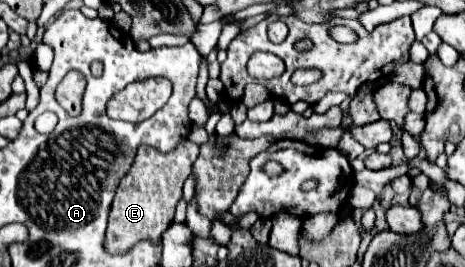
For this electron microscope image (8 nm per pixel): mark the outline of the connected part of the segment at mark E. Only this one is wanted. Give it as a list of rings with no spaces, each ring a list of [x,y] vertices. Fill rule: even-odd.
[[[184,141],[176,151],[170,153],[152,151],[152,147],[140,147],[132,169],[120,181],[110,209],[104,243],[108,251],[128,251],[132,243],[138,243],[140,239],[158,239],[168,229],[168,225],[174,221],[174,209],[180,199],[182,185],[190,175],[196,157],[198,145],[192,141]]]

